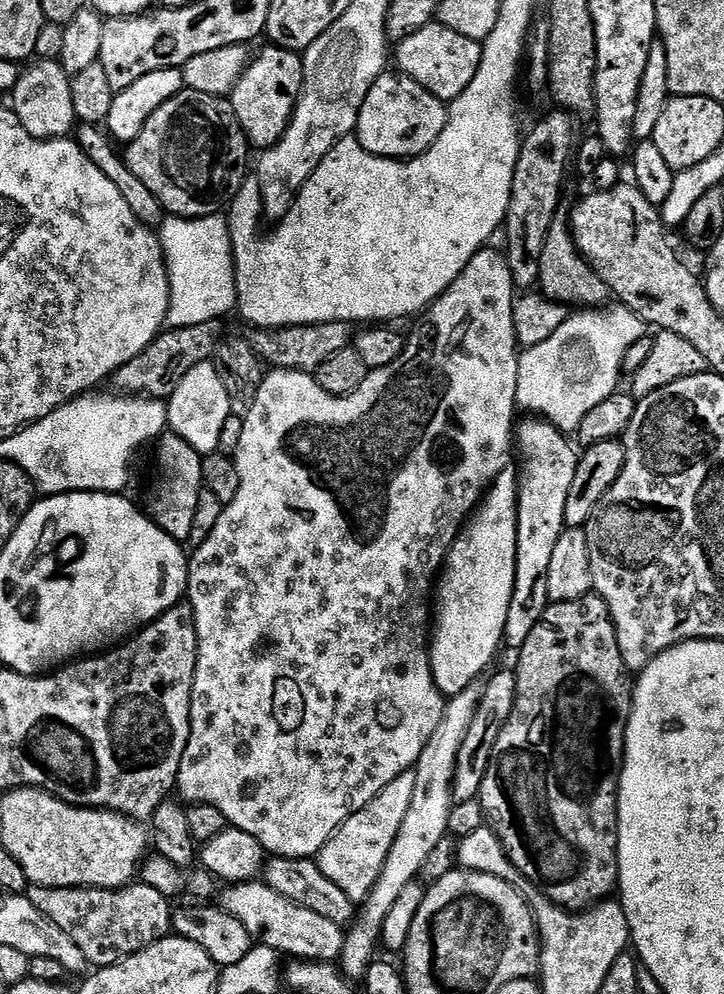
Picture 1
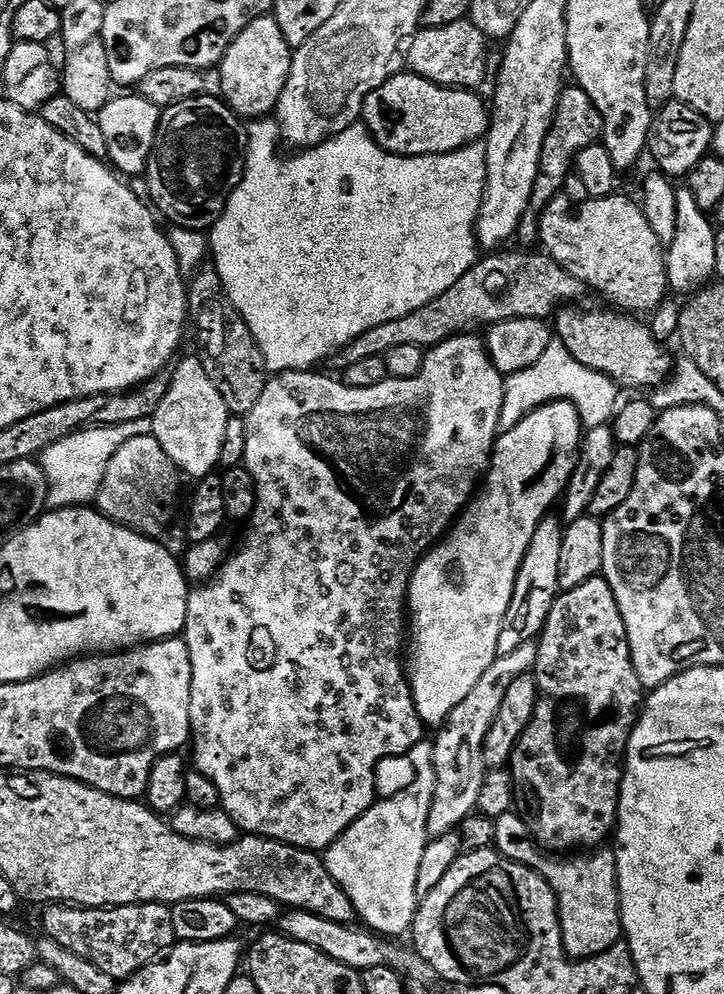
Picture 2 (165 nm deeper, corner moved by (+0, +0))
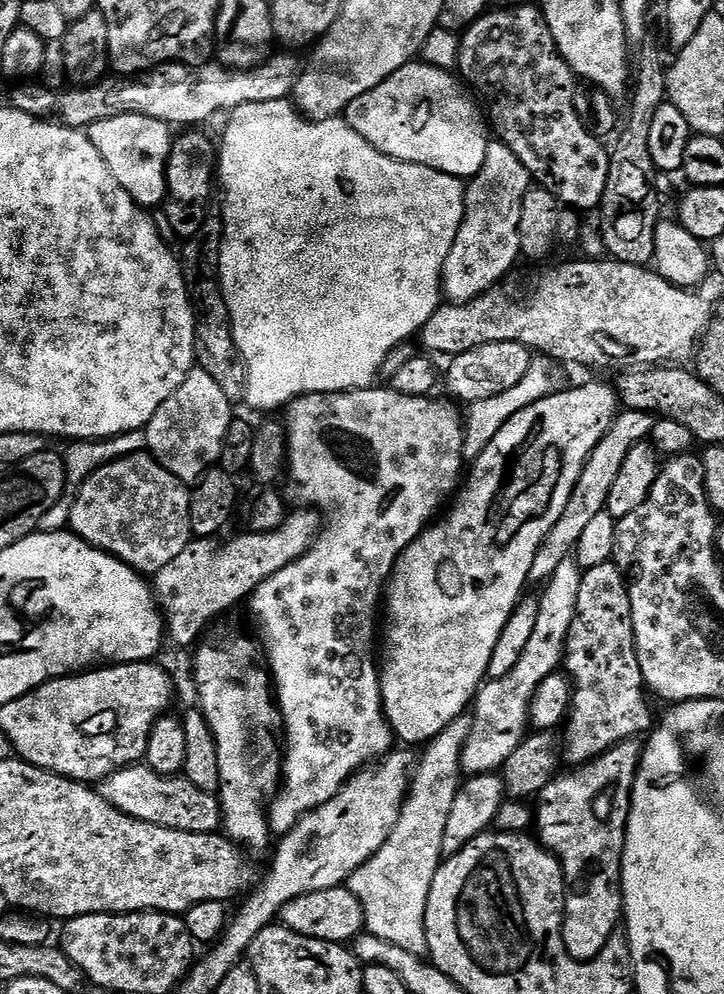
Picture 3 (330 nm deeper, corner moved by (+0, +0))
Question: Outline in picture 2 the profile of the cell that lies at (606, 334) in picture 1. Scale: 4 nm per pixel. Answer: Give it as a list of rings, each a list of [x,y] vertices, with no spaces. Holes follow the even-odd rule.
[[[554,338],[550,346],[546,346],[546,354],[542,354],[534,366],[505,379],[504,405],[498,426],[500,432],[509,432],[534,410],[559,400],[568,400],[578,410],[580,423],[585,429],[603,428],[615,417],[620,395],[621,389],[609,376],[590,370],[590,366],[582,366],[582,362],[575,360],[570,350],[566,350],[563,342]]]

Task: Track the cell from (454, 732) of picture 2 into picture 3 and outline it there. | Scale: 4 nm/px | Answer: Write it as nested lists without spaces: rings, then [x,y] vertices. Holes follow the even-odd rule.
[[[572,558],[562,562],[562,566],[554,570],[554,574],[543,585],[544,593],[538,596],[538,623],[534,626],[534,634],[530,634],[530,642],[526,642],[526,650],[522,650],[522,658],[518,658],[518,666],[514,666],[514,670],[510,670],[510,674],[502,678],[488,680],[477,691],[470,708],[472,729],[466,738],[460,759],[460,767],[468,776],[495,773],[525,740],[530,728],[530,698],[538,688],[538,682],[561,667],[564,644],[568,640],[576,613],[578,586],[582,586],[583,577],[580,565]]]

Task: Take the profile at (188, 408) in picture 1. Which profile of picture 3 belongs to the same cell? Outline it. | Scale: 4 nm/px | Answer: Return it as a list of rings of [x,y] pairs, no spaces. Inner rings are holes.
[[[192,367],[190,374],[186,374],[186,382],[182,382],[182,386],[178,386],[178,390],[174,390],[174,394],[170,394],[170,398],[166,398],[162,406],[158,406],[154,418],[150,418],[146,429],[147,451],[155,456],[162,466],[166,466],[170,474],[174,474],[189,486],[195,485],[220,459],[227,428],[234,419],[232,408],[233,405],[226,398],[226,394],[222,394],[222,386],[218,386],[218,382],[214,382],[214,378],[210,378],[204,368]]]

